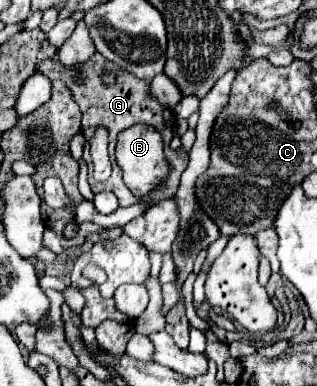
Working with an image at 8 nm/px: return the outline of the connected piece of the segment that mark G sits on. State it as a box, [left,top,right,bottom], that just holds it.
[40,53,188,201]

